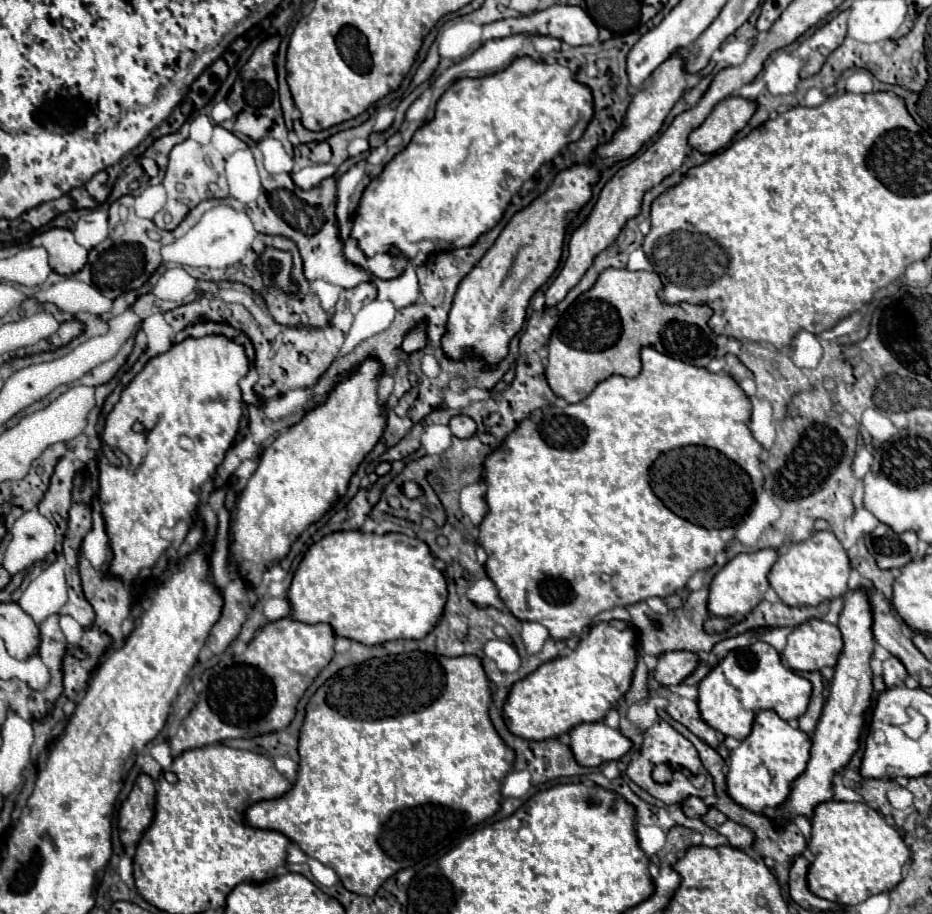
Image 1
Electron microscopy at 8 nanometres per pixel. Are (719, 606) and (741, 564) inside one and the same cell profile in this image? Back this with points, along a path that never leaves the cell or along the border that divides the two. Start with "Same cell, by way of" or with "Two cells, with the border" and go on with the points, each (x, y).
Same cell, by way of (724, 587)

